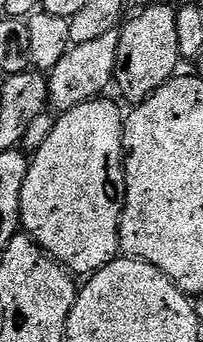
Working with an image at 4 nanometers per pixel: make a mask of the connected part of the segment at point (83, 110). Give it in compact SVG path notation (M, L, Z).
M105 99L86 101L56 119L53 134L49 134L49 138L45 138L45 142L34 149L30 157L25 186L21 190L19 219L22 231L68 272L80 277L83 275L83 278L100 272L121 252L119 227L123 217L123 201L127 198L127 170L123 151L125 112L113 101Z

